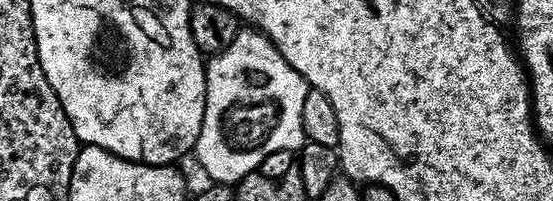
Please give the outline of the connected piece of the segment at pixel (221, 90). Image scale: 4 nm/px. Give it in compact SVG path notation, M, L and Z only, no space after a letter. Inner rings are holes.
M241 29L233 41L221 53L206 60L207 92L205 93L205 117L201 121L201 133L193 148L193 155L199 158L203 171L212 184L234 185L245 178L251 171L258 171L264 166L270 155L278 151L298 152L305 142L301 125L301 105L309 90L307 83L281 57L281 53L271 44L270 39L258 29ZM257 97L279 97L283 107L283 119L279 131L271 131L267 139L253 153L233 153L225 147L219 135L219 113L233 101L247 101Z

